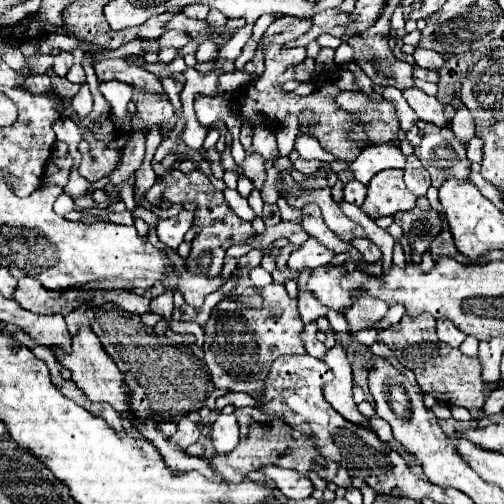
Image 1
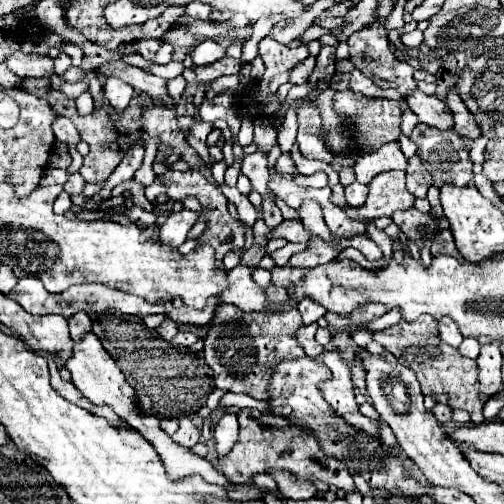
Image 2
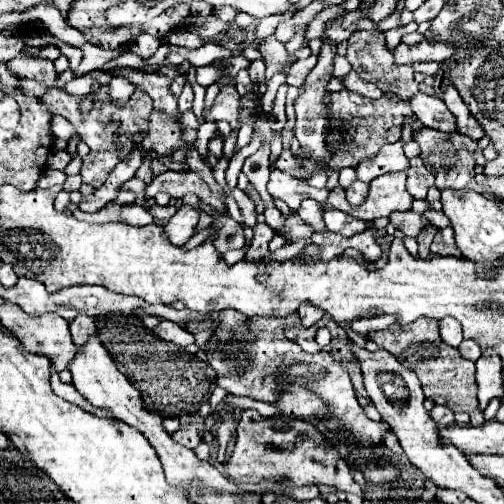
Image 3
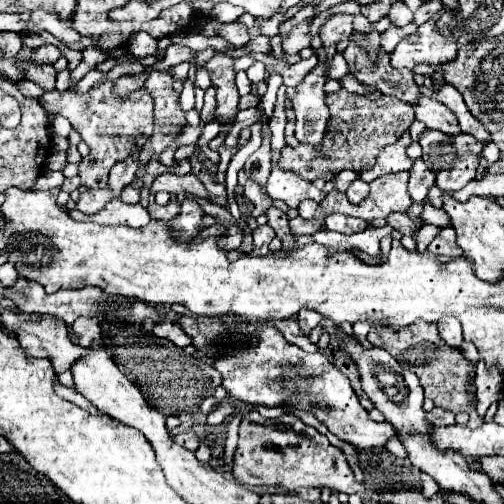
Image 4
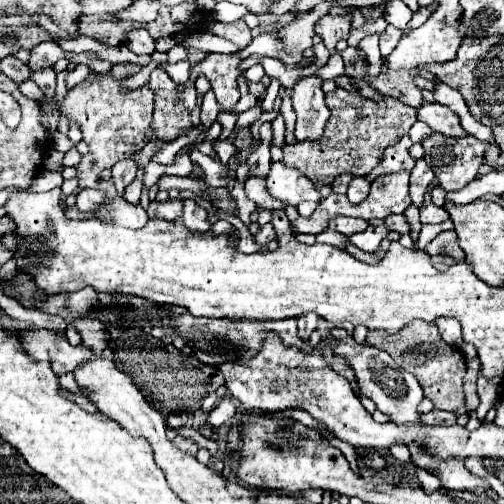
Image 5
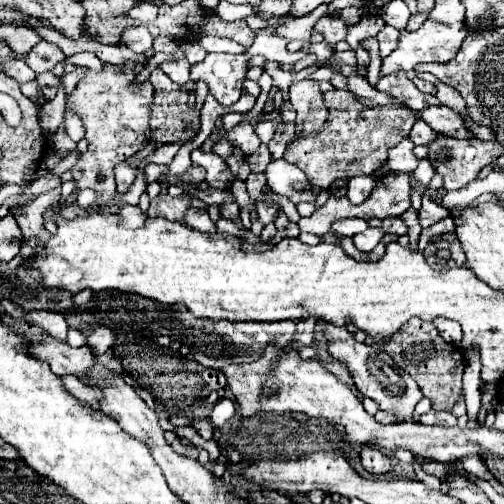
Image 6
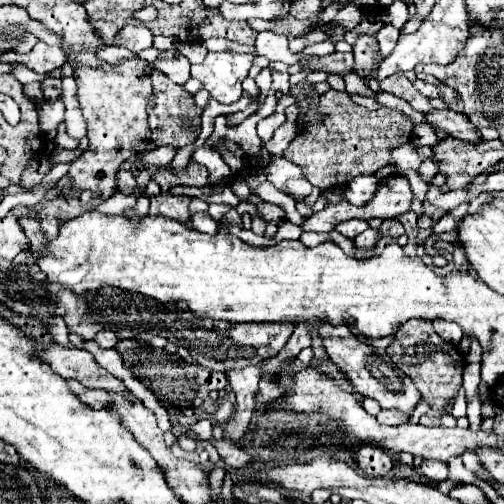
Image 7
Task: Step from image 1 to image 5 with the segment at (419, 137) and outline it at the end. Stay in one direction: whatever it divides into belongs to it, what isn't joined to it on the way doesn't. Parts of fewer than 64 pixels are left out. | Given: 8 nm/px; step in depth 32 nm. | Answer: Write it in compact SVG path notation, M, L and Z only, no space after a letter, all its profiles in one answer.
M432 132L430 136L426 136L422 140L422 146L426 150L424 160L426 164L434 170L436 178L440 180L440 188L444 188L446 192L450 190L460 190L464 188L470 180L476 178L480 164L484 162L484 152L490 146L488 142L480 142L474 136L464 136L464 138L448 138L444 134Z

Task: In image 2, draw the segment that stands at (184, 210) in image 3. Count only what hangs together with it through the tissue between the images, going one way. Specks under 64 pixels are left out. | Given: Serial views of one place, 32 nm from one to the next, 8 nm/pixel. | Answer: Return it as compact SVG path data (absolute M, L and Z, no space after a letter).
M182 208L178 214L168 216L158 228L160 228L160 238L164 244L172 244L172 248L178 248L182 242L186 242L188 230L196 224L198 214L192 210Z

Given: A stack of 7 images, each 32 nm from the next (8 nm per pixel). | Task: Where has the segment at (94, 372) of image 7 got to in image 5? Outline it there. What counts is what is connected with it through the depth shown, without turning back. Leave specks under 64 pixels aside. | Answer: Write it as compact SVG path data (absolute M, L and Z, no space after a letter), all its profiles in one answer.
M36 328L36 330L22 330L18 332L22 340L22 348L34 360L48 360L54 374L72 372L84 360L92 356L90 348L86 346L72 346L64 332L50 330L50 328Z

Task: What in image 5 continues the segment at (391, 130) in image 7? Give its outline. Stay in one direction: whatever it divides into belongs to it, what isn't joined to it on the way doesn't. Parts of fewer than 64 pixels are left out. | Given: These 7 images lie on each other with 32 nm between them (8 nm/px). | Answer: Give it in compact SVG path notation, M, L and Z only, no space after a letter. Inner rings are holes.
M344 88L326 94L326 106L330 108L330 118L318 142L298 142L294 146L284 146L282 162L300 170L312 182L322 180L324 184L330 184L342 172L352 172L354 176L368 174L370 170L362 166L378 164L384 148L396 144L400 136L408 134L410 126L416 122L416 110L396 98L386 96L384 100L374 102ZM350 162L354 162L358 168L350 168Z

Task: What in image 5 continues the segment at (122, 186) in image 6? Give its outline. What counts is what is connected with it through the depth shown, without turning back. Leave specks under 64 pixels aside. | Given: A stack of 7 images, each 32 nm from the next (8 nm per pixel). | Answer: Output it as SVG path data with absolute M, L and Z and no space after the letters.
M120 162L112 168L112 182L118 192L124 192L124 188L136 178L138 166L134 162Z

